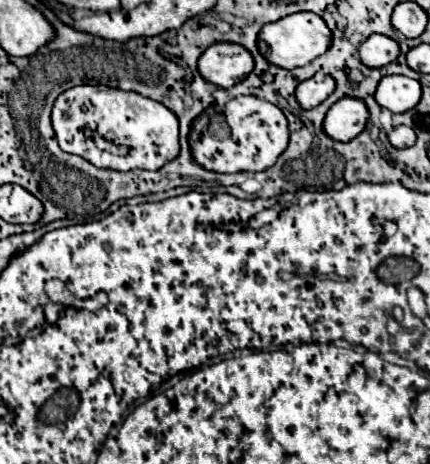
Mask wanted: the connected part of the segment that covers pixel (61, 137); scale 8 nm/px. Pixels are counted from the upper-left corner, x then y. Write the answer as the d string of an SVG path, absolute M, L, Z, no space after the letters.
M80 84L62 92L52 108L52 128L64 152L72 152L98 168L158 170L178 154L178 138L162 130L162 104L136 92L110 86Z

